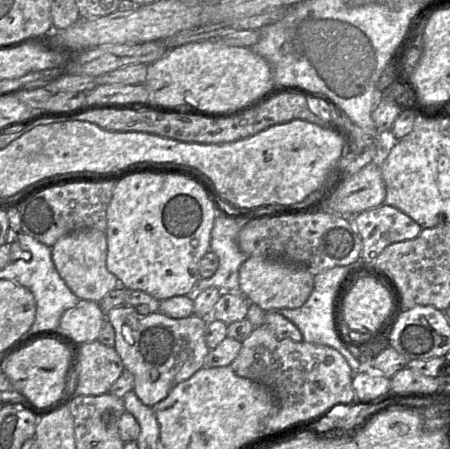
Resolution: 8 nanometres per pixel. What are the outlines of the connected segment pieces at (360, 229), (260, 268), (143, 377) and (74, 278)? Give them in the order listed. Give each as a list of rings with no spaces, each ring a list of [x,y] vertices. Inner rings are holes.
[[[385,203],[347,219],[362,241],[360,261],[370,264],[390,244],[414,239],[423,229],[411,217]]]
[[[248,257],[239,269],[239,285],[249,303],[255,303],[265,311],[294,309],[309,298],[315,274],[306,267],[295,267],[269,257]]]
[[[124,304],[105,313],[115,330],[114,348],[119,354],[124,369],[134,376],[133,391],[140,401],[149,407],[163,400],[178,383],[191,377],[204,366],[209,352],[205,342],[207,318],[191,315],[172,318],[164,313],[139,314],[131,305]]]
[[[80,229],[60,237],[51,247],[52,260],[61,278],[81,300],[100,302],[113,289],[121,286],[106,266],[107,239],[97,229]]]

